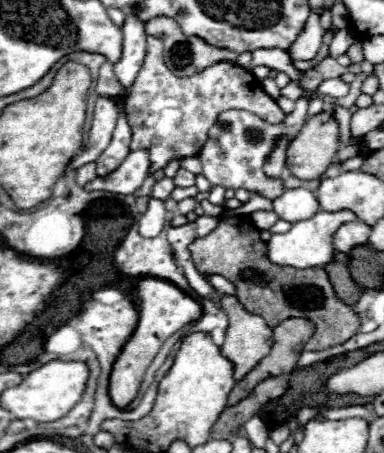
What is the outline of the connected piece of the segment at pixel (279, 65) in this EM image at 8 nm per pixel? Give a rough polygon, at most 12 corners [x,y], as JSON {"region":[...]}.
{"region":[[278,48],[252,52],[254,66],[268,66],[286,72],[298,82],[302,72],[292,66],[288,52]]}

